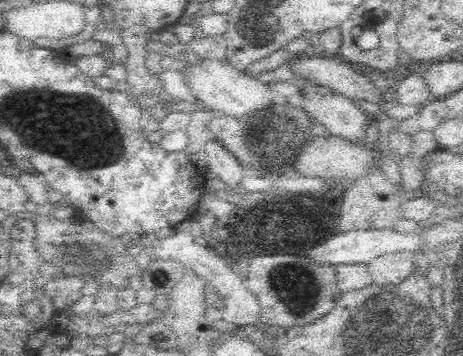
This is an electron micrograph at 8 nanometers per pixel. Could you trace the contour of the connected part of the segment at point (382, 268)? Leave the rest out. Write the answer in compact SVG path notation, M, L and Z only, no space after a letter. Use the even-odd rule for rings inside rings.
M396 252L396 254L384 254L380 258L374 258L368 262L368 272L374 284L386 286L386 284L400 284L414 272L414 256L408 252Z

